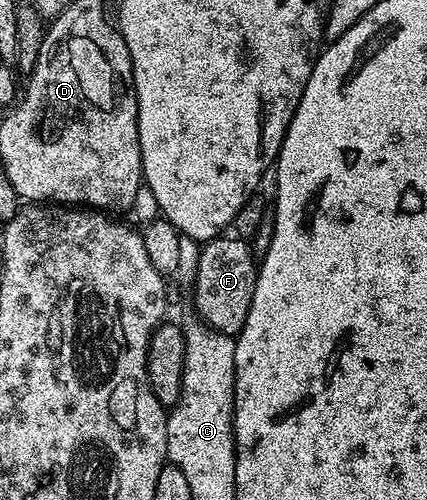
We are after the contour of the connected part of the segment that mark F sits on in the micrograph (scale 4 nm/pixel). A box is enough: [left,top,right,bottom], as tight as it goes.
[191,235,259,335]

